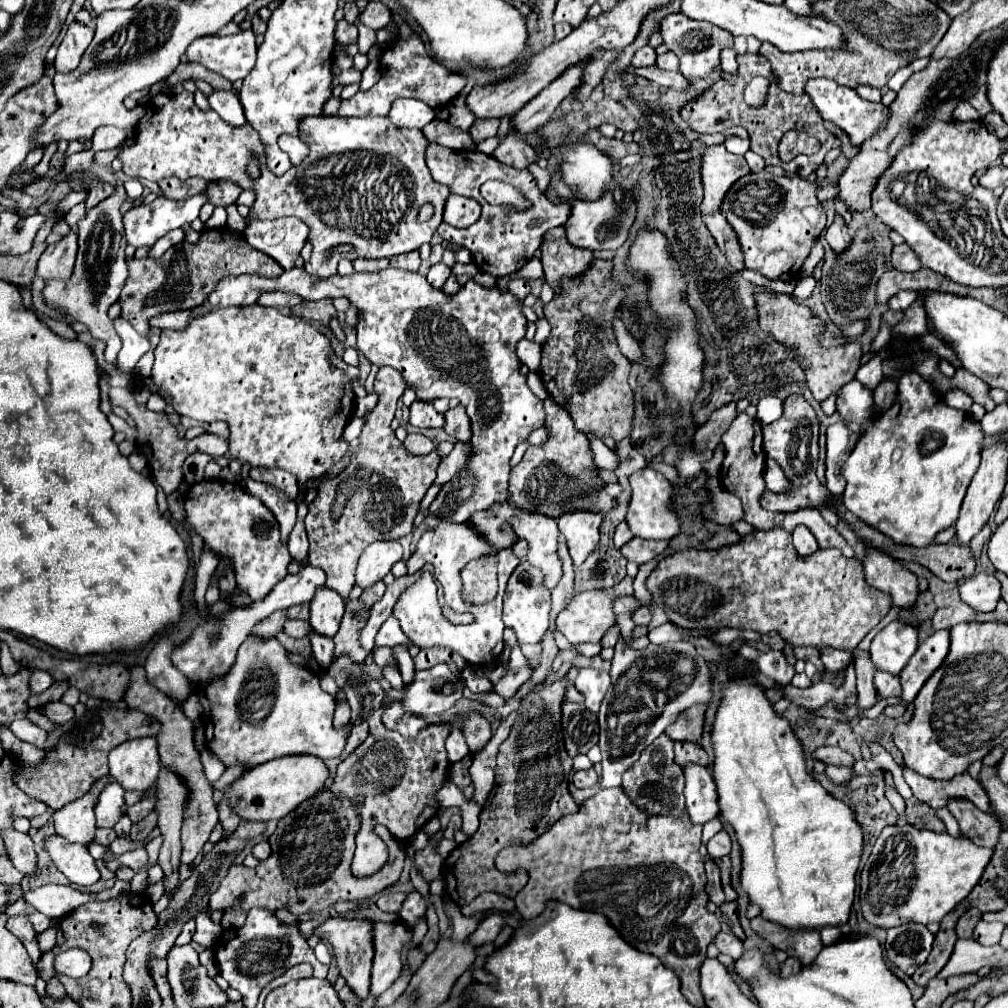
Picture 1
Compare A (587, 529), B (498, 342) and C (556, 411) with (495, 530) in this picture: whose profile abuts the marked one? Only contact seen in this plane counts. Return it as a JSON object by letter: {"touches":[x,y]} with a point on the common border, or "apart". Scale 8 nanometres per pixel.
{"A":"apart","B":{"touches":[487,507]},"C":{"touches":[512,505]}}

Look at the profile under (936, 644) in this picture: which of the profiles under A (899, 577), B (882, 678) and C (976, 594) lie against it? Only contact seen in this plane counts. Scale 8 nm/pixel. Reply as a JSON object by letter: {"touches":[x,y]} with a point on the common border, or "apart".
{"A":"apart","B":{"touches":[901,687]},"C":"apart"}

